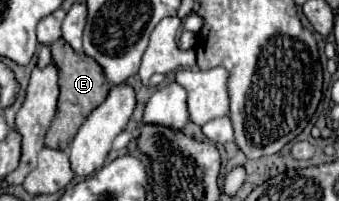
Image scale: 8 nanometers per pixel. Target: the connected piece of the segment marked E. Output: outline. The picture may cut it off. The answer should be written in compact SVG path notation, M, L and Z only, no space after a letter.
M63 37L57 39L51 45L51 51L53 51L53 63L59 67L61 95L59 95L59 105L57 105L55 119L53 119L53 123L47 131L45 145L65 151L69 147L73 135L77 133L77 129L85 121L85 113L89 115L89 111L93 111L93 107L99 107L105 101L105 95L109 93L111 85L109 85L105 73L103 73L103 67L93 57L73 51L73 47Z

